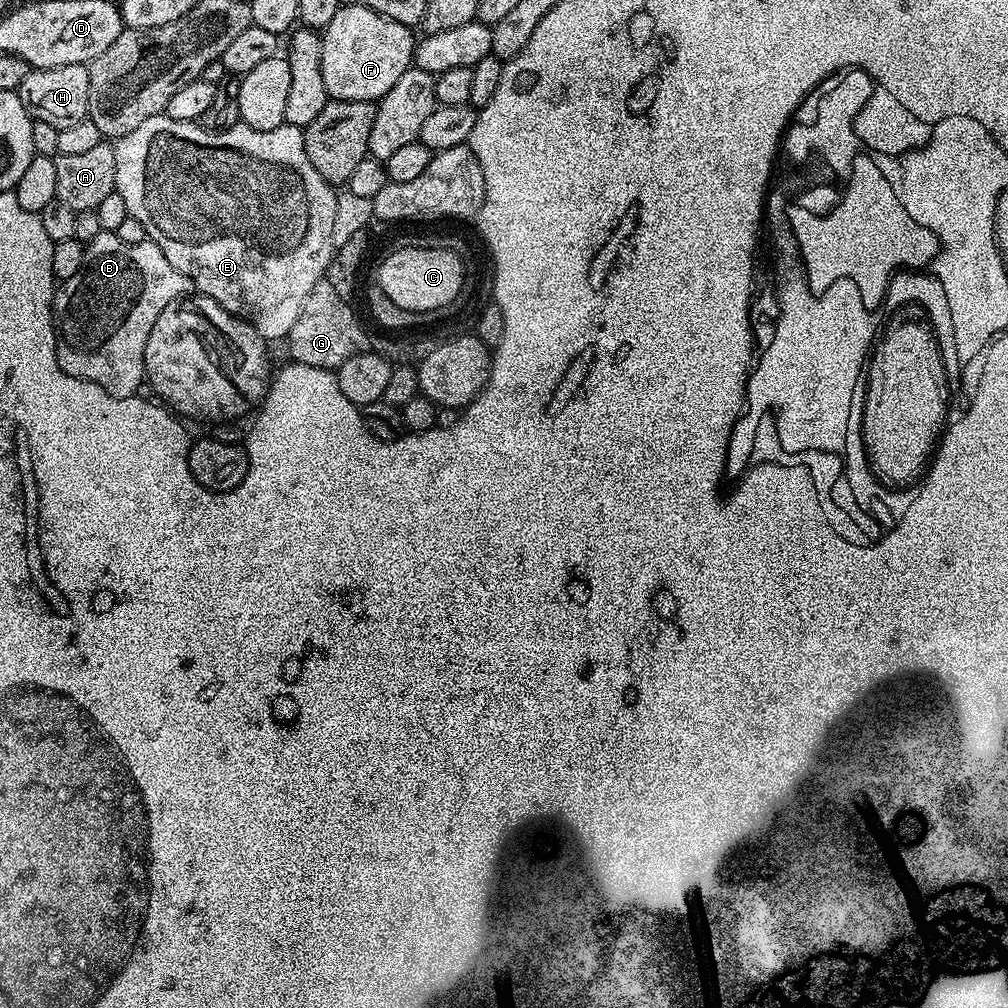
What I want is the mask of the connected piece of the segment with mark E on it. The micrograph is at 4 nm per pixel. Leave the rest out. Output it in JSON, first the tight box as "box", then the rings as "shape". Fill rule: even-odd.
{"box":[114,114,338,342],"shape":[[[161,114],[146,118],[146,122],[142,122],[142,126],[134,126],[134,130],[130,130],[130,134],[121,136],[115,141],[114,147],[116,149],[115,192],[120,194],[123,201],[126,202],[128,214],[142,222],[147,239],[158,245],[162,254],[166,254],[166,262],[170,262],[170,266],[182,270],[182,274],[186,274],[186,278],[190,278],[193,289],[199,295],[209,296],[230,315],[245,320],[266,342],[283,341],[288,337],[294,321],[298,319],[298,313],[302,311],[302,302],[306,302],[310,290],[314,290],[316,283],[325,279],[328,264],[332,261],[334,251],[332,235],[336,232],[336,215],[338,215],[337,189],[333,185],[327,184],[322,178],[322,174],[318,174],[318,170],[314,170],[304,149],[304,129],[284,123],[274,130],[263,132],[254,130],[249,124],[238,122],[232,128],[213,130],[203,128],[198,122],[175,120]],[[294,250],[296,250],[296,256],[290,256],[290,270],[288,270],[290,278],[286,280],[288,274],[286,274],[284,262],[288,256],[284,256],[284,254],[292,254]]]}

